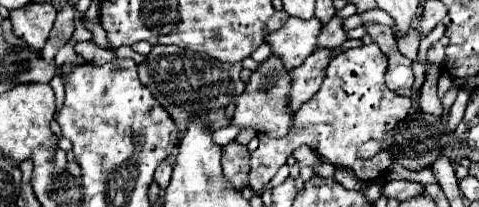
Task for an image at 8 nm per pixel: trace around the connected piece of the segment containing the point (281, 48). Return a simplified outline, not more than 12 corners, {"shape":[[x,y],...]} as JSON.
{"shape":[[289,17],[267,35],[291,69],[317,49],[319,19]]}

